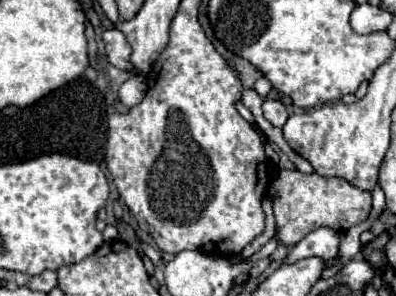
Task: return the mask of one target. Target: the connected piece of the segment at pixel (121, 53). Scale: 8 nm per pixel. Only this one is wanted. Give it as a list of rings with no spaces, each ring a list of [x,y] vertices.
[[[116,27],[106,29],[106,31],[102,33],[102,39],[104,39],[104,45],[106,45],[106,57],[108,57],[108,61],[110,61],[114,67],[120,67],[120,69],[124,69],[124,71],[134,73],[134,69],[132,69],[132,65],[130,65],[130,61],[128,61],[132,49],[130,49],[126,37],[122,35],[122,31],[118,31]]]

